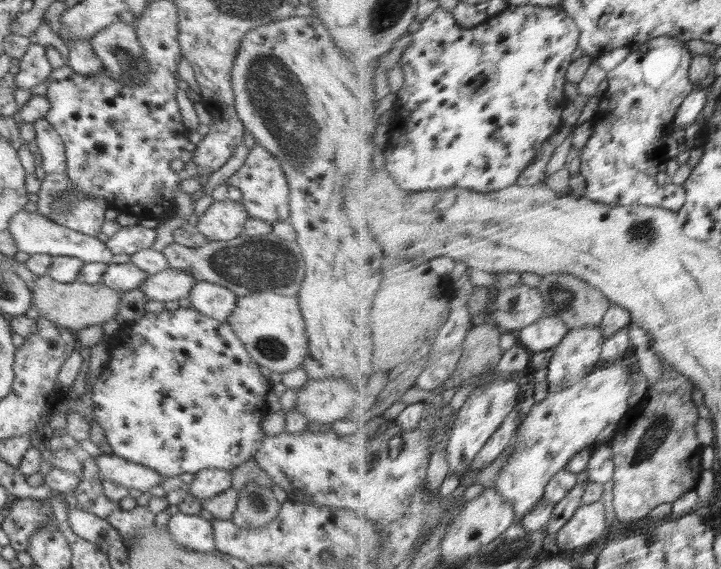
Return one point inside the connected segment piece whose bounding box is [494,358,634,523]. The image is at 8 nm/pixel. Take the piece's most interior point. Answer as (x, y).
(557, 429)

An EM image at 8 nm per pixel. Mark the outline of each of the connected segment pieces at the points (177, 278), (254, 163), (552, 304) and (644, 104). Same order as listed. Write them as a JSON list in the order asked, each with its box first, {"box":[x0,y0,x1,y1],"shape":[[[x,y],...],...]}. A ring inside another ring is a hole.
[{"box":[139,268,198,303],"shape":[[[167,268],[162,272],[148,275],[140,283],[139,289],[149,300],[167,303],[188,297],[198,280],[191,274],[186,274],[184,269]]]},{"box":[227,143,289,224],"shape":[[[257,143],[249,150],[242,167],[227,180],[228,185],[236,186],[242,192],[240,202],[252,218],[260,218],[268,224],[289,220],[289,182],[282,172],[279,162],[264,146]]]},{"box":[537,273,614,329],"shape":[[[550,273],[541,276],[541,283],[537,289],[546,300],[546,316],[560,317],[572,329],[585,328],[585,326],[600,327],[614,305],[605,292],[576,275]]]},{"box":[580,36,696,210],"shape":[[[665,36],[665,37],[656,37],[652,40],[647,41],[641,49],[637,51],[631,51],[630,54],[622,61],[615,69],[612,69],[609,72],[609,77],[607,80],[609,81],[608,90],[602,95],[602,100],[600,102],[600,109],[598,110],[596,116],[599,117],[596,119],[595,131],[590,139],[590,142],[583,149],[583,154],[581,156],[582,165],[580,168],[581,173],[587,178],[588,188],[586,189],[585,196],[588,198],[592,198],[598,202],[604,202],[606,204],[614,204],[614,205],[622,205],[622,206],[632,206],[641,204],[642,206],[663,206],[668,210],[680,210],[687,201],[687,189],[684,185],[679,186],[666,186],[663,187],[661,183],[658,182],[657,172],[658,166],[662,163],[666,163],[668,158],[668,136],[670,136],[670,126],[672,126],[672,122],[677,120],[676,116],[681,110],[682,104],[690,94],[693,93],[693,90],[696,88],[696,84],[693,83],[692,74],[691,74],[691,66],[693,65],[693,60],[695,57],[695,53],[691,52],[687,47],[686,43],[682,42],[679,38],[673,36]]]}]

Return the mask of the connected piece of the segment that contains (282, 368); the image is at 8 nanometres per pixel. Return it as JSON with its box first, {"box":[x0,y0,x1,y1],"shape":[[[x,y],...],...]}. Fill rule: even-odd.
{"box":[227,291,308,374],"shape":[[[259,291],[237,297],[227,323],[242,341],[252,361],[259,367],[266,367],[272,373],[290,374],[294,369],[300,372],[308,353],[308,336],[296,296]]]}

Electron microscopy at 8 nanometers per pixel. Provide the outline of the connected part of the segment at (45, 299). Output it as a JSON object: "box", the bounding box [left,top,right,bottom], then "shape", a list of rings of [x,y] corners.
{"box":[31,275,121,332],"shape":[[[38,275],[32,282],[31,302],[38,308],[39,316],[73,332],[92,325],[102,325],[118,312],[121,294],[104,283],[88,284],[78,280],[71,283],[55,281],[50,275]]]}

